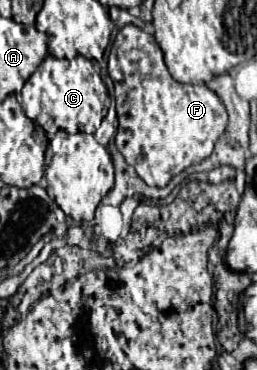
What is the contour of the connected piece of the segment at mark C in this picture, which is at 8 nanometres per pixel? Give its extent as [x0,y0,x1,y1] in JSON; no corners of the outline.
[21,56,107,142]

